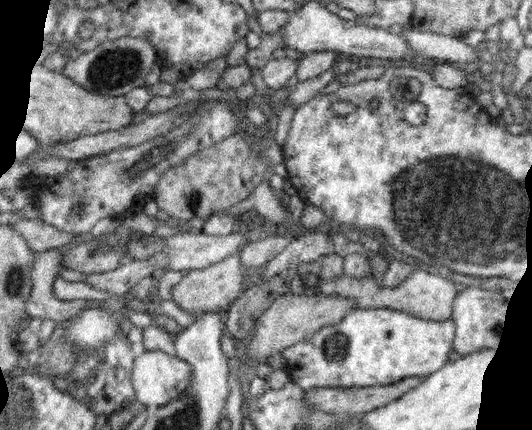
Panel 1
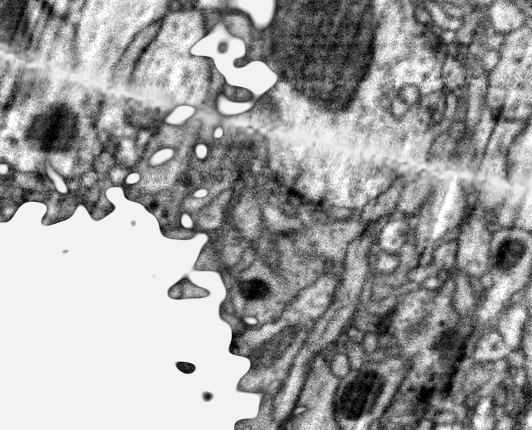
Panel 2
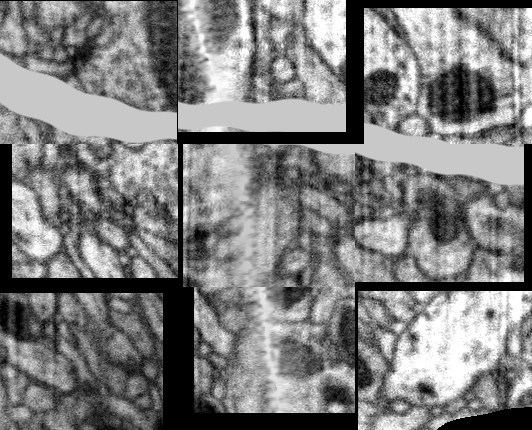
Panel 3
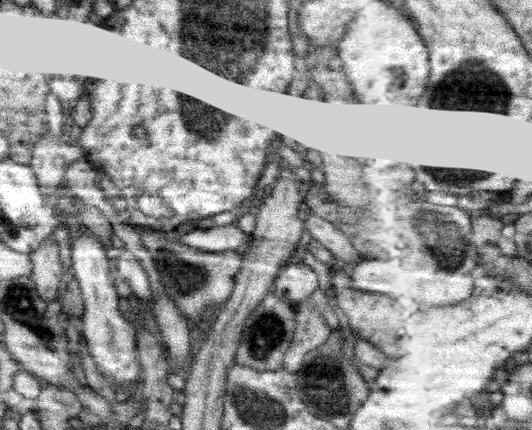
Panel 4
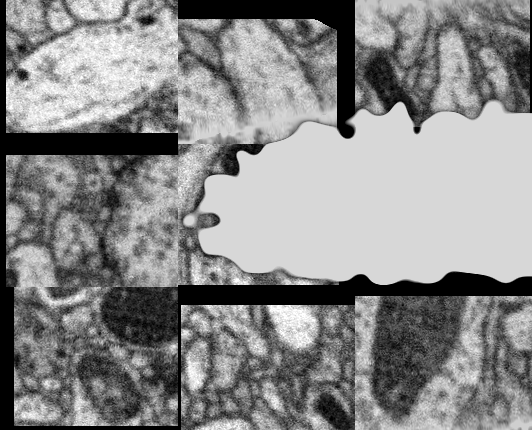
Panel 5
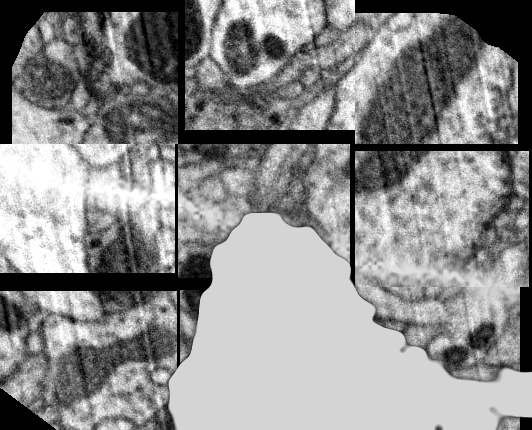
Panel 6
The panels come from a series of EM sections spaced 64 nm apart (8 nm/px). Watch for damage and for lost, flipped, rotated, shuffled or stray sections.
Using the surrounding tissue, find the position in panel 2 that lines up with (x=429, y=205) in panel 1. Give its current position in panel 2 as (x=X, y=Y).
(x=321, y=60)

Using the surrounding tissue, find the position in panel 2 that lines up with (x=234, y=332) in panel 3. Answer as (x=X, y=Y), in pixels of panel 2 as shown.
(x=317, y=314)

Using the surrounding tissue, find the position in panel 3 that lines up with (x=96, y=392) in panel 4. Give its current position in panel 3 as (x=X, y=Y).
(x=107, y=392)

